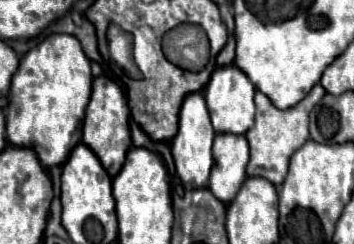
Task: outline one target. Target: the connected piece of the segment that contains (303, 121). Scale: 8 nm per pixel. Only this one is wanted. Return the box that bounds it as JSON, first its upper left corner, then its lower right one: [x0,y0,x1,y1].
[246,85,326,185]

